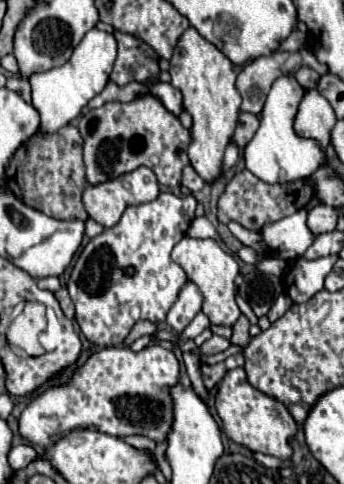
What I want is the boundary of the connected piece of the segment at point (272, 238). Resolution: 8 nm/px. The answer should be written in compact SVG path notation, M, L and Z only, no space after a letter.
M299 209L289 217L283 217L275 223L267 223L261 229L263 241L269 247L269 255L283 261L293 261L303 257L307 247L315 241L315 235L305 223L307 209Z

